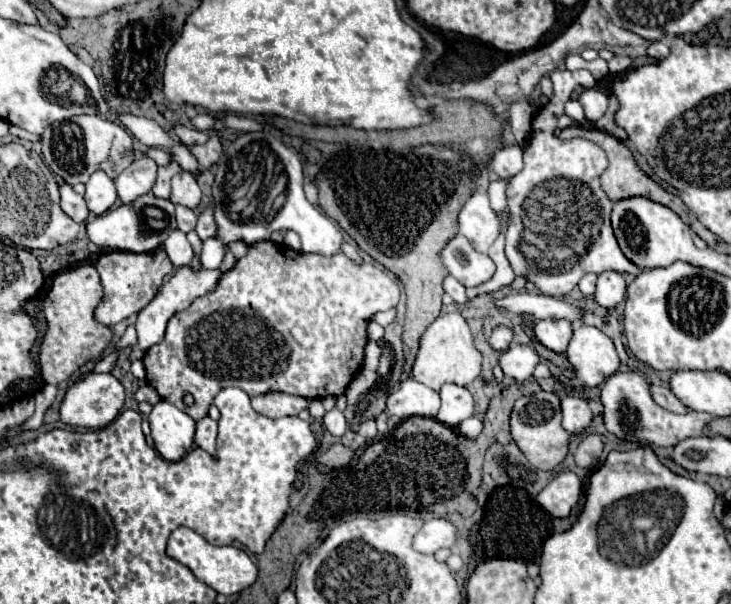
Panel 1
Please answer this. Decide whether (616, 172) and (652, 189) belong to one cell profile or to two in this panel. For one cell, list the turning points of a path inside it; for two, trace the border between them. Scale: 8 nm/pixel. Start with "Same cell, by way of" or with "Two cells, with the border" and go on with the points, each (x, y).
Same cell, by way of (635, 184)

